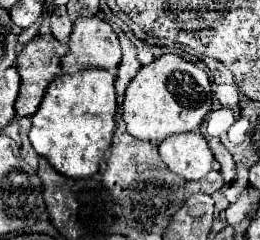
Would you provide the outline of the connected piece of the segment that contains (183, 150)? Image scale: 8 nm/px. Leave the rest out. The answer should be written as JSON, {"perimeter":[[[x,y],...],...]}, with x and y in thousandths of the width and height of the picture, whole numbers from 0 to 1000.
{"perimeter":[[[692,554],[615,596],[638,696],[700,746],[777,746],[815,704],[823,646],[777,554]]]}

